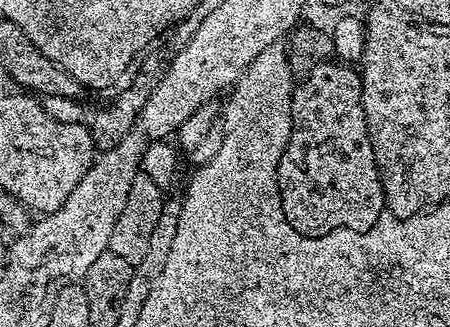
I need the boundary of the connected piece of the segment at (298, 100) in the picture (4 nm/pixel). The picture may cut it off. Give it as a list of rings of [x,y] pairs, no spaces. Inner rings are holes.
[[[338,60],[323,61],[307,72],[291,94],[291,134],[277,167],[281,211],[302,237],[329,235],[338,229],[364,233],[384,216],[383,188],[369,143],[363,110],[363,78],[358,68]]]

